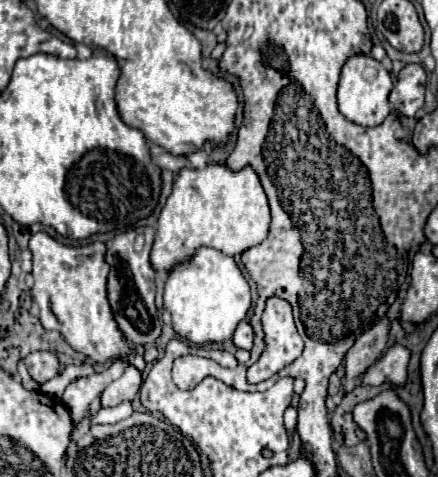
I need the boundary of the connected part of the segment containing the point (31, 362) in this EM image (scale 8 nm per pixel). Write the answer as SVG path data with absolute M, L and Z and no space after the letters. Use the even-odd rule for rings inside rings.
M32 351L30 355L24 357L24 363L28 367L30 377L40 385L46 383L48 379L56 377L60 371L54 351Z

